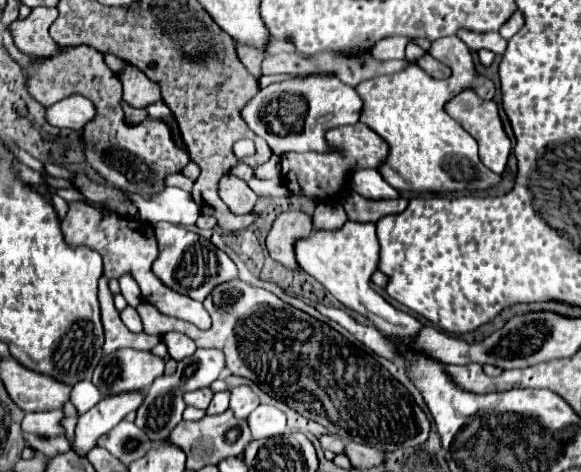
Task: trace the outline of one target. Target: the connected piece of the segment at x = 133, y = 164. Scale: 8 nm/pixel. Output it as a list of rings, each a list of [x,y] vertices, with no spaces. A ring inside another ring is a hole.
[[[68,46],[60,54],[54,54],[44,60],[34,58],[34,70],[24,68],[26,88],[42,106],[52,106],[62,96],[80,94],[92,100],[96,114],[82,128],[84,138],[84,156],[86,162],[114,188],[152,196],[164,190],[164,176],[176,170],[182,170],[190,156],[178,148],[172,140],[172,132],[164,122],[144,120],[140,124],[126,124],[124,112],[120,106],[122,84],[112,70],[108,70],[100,52],[90,46]]]

